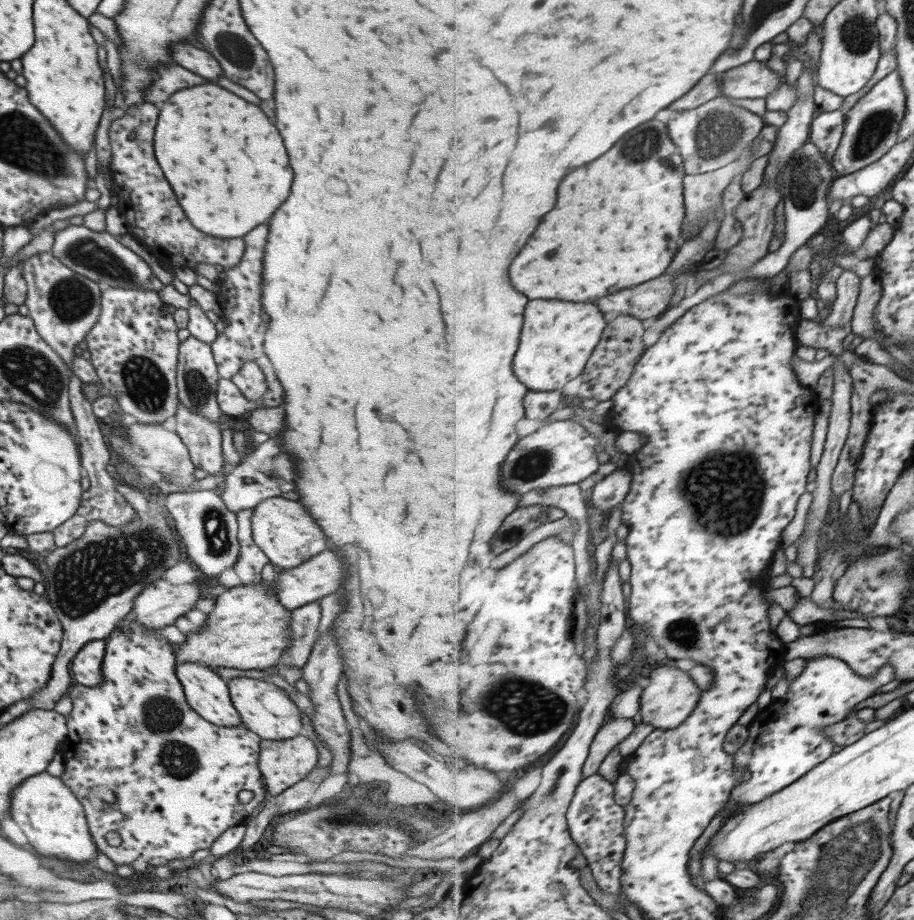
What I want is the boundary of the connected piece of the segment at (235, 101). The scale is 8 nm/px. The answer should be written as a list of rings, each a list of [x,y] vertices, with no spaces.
[[[215,84],[183,88],[163,102],[153,134],[153,150],[185,216],[204,235],[242,237],[269,218],[289,194],[291,168],[277,128],[257,106]]]

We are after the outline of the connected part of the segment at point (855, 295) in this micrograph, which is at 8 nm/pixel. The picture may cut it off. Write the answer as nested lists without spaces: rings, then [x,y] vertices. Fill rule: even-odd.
[[[843,271],[837,280],[838,295],[833,302],[830,314],[821,323],[825,328],[831,326],[843,326],[851,324],[854,317],[854,310],[858,303],[862,278],[859,278],[855,271]]]

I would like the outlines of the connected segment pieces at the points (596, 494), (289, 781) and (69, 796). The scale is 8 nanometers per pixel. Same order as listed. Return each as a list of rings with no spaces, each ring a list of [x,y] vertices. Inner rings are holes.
[[[619,468],[597,482],[591,491],[590,500],[594,508],[609,513],[625,500],[631,490],[632,474],[625,468]]]
[[[303,734],[285,740],[261,739],[257,765],[271,796],[305,778],[316,764],[317,750]]]
[[[46,771],[22,780],[10,792],[10,816],[28,840],[28,847],[36,854],[52,856],[69,862],[94,864],[96,846],[91,841],[88,824],[81,803],[61,782]]]

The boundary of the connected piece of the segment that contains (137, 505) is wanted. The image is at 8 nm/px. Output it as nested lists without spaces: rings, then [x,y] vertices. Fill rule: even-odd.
[[[116,483],[116,488],[125,491],[127,501],[131,508],[138,515],[130,523],[122,524],[119,527],[102,523],[100,520],[94,520],[89,523],[83,534],[69,544],[61,548],[54,547],[44,555],[44,562],[47,565],[43,572],[42,583],[45,593],[43,594],[48,603],[54,608],[55,617],[62,627],[62,638],[59,651],[55,656],[55,661],[51,665],[49,680],[43,689],[35,692],[33,698],[29,698],[35,709],[52,710],[53,704],[66,694],[66,690],[71,684],[70,662],[75,654],[85,644],[91,643],[91,640],[106,640],[111,632],[118,627],[119,622],[125,619],[133,606],[133,599],[154,580],[160,579],[163,574],[173,571],[175,564],[183,558],[180,538],[169,524],[169,520],[163,517],[160,512],[150,515],[151,509],[147,505],[150,496],[141,494],[143,490],[130,490],[129,486],[121,486]]]

